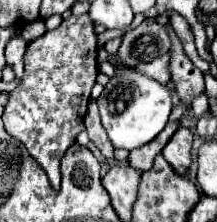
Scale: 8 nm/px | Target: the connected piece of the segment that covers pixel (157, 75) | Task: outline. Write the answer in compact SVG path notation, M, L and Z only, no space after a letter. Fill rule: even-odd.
M169 54L163 56L163 58L157 58L153 62L147 62L147 64L139 64L139 66L133 66L133 70L145 74L145 76L151 76L153 80L157 80L159 84L167 86L169 84L169 74L167 74L167 64L169 62Z

